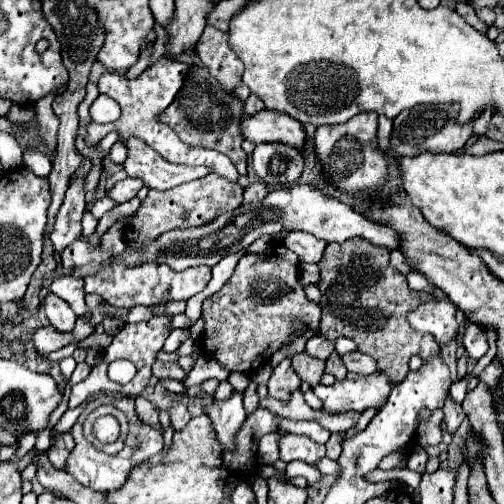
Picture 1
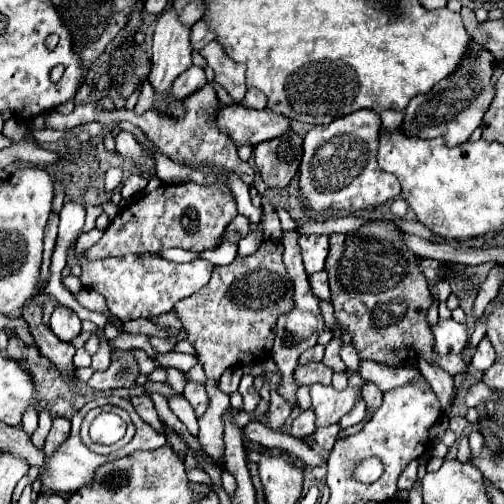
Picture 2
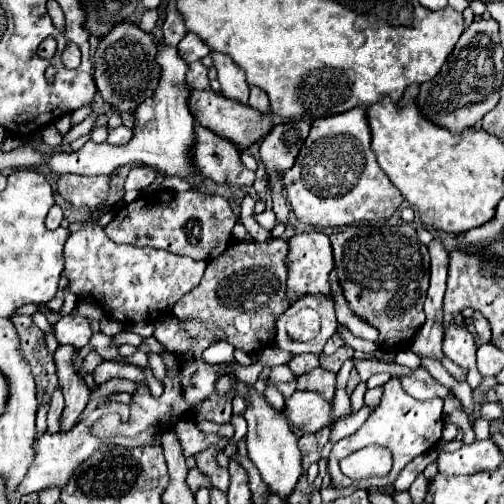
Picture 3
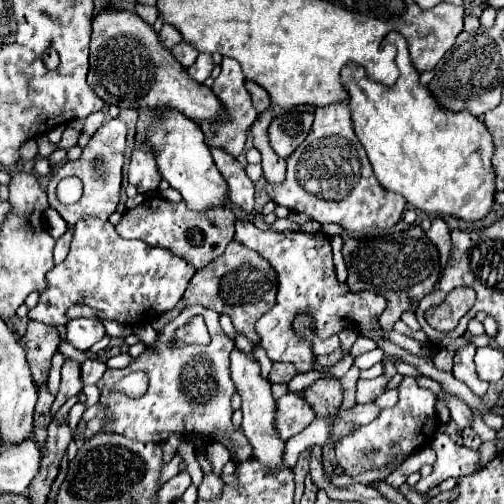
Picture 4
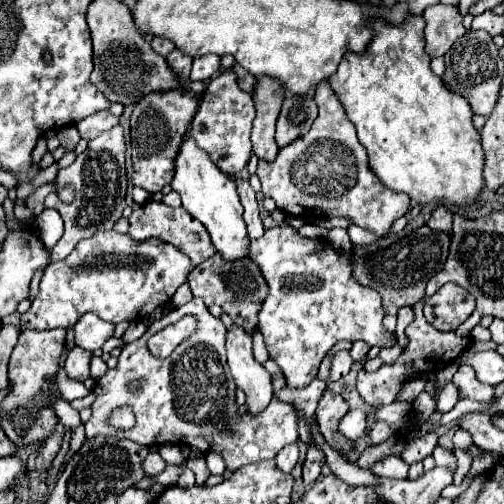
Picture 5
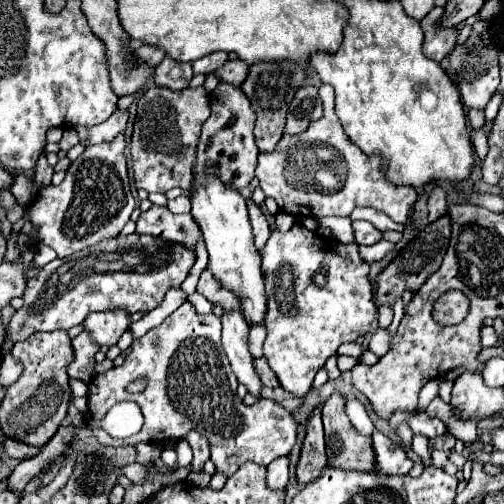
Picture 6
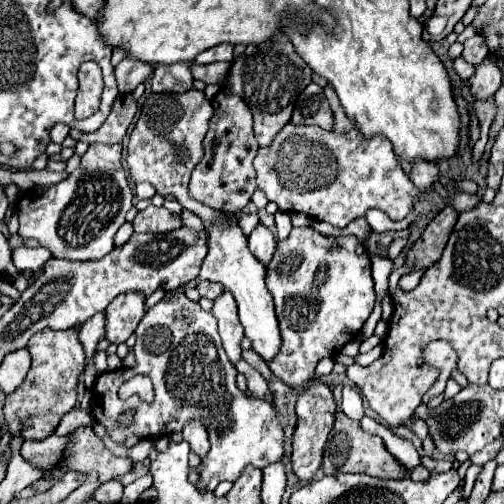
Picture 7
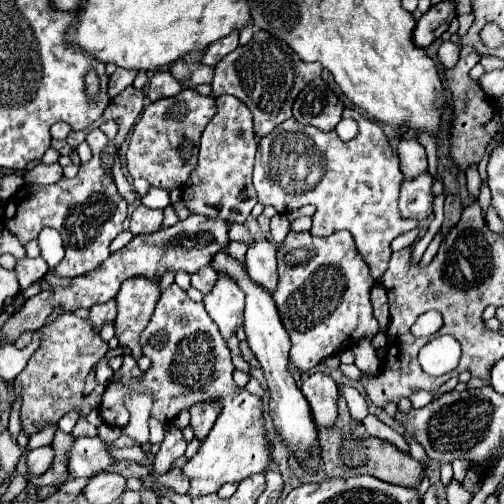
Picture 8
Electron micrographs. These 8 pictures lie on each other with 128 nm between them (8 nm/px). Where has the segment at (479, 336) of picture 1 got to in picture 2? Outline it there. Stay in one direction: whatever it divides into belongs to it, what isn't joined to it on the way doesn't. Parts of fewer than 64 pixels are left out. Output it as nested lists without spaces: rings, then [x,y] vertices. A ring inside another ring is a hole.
[[[482,338],[480,344],[478,344],[478,348],[476,348],[476,352],[474,352],[472,366],[478,368],[480,372],[484,372],[484,370],[488,370],[494,364],[494,358],[496,358],[496,354],[494,354],[494,348],[492,348],[490,340]]]

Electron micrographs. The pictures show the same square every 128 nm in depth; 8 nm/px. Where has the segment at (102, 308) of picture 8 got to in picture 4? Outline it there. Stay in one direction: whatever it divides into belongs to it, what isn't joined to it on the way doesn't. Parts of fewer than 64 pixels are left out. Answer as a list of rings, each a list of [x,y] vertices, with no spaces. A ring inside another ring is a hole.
[[[66,360],[62,366],[62,380],[60,380],[60,388],[58,394],[54,398],[54,404],[50,408],[50,416],[54,418],[56,412],[60,410],[60,406],[74,394],[78,394],[82,390],[82,380],[80,380],[80,364],[74,360]]]

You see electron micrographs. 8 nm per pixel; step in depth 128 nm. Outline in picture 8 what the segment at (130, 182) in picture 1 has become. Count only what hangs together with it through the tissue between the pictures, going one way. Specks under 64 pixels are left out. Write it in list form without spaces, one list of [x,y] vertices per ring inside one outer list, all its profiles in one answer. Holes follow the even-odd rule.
[[[194,88],[182,90],[174,98],[160,98],[152,102],[140,116],[130,136],[126,152],[126,166],[130,176],[144,178],[152,186],[164,190],[180,188],[184,180],[188,180],[192,168],[196,166],[200,136],[214,114],[216,114],[214,98],[202,96]],[[228,222],[228,236],[230,236],[230,240],[242,240],[246,244],[252,244],[252,236],[244,224]]]

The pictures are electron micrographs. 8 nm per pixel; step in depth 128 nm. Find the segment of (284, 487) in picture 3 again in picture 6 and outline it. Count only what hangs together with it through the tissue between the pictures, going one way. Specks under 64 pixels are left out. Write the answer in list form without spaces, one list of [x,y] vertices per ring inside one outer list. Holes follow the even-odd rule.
[[[224,312],[222,316],[222,346],[230,360],[230,366],[240,384],[248,388],[254,398],[262,398],[260,392],[264,388],[256,368],[254,358],[248,350],[248,330],[250,324],[244,320],[240,312]]]

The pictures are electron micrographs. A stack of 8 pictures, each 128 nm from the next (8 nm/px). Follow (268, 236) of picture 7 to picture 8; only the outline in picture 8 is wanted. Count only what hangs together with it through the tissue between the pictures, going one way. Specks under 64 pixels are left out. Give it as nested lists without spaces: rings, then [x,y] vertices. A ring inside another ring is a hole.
[[[254,240],[246,252],[246,268],[252,280],[268,292],[276,290],[276,246],[270,240]]]

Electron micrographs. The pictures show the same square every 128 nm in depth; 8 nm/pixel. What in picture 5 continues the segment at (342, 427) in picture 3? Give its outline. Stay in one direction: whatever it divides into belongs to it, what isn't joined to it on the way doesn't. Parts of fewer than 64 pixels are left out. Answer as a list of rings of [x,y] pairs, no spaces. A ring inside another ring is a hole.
[[[416,378],[408,380],[403,385],[403,389],[400,391],[396,398],[396,402],[412,402],[422,391],[425,389],[425,379]]]

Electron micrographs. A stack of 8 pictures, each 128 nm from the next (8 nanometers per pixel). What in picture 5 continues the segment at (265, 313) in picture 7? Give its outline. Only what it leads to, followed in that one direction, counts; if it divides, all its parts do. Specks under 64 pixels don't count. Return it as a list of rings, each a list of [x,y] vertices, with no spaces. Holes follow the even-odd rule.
[[[192,134],[184,136],[174,160],[174,190],[182,196],[182,206],[206,226],[212,244],[224,256],[224,260],[248,256],[248,234],[242,218],[242,204],[236,194],[236,184],[230,176],[220,172],[216,164],[212,164],[210,156],[202,148],[196,146]]]

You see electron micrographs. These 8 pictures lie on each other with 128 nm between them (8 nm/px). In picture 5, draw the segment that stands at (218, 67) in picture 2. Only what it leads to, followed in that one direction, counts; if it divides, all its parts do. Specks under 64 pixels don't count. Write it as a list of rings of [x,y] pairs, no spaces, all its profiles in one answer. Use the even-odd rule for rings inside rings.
[[[228,68],[220,76],[212,78],[210,86],[202,94],[202,100],[196,110],[194,120],[190,124],[190,130],[192,130],[196,144],[210,154],[212,162],[224,174],[236,176],[248,164],[248,160],[252,156],[250,128],[252,128],[254,116],[256,116],[256,108],[254,108],[252,96],[238,88],[236,74],[232,68]]]

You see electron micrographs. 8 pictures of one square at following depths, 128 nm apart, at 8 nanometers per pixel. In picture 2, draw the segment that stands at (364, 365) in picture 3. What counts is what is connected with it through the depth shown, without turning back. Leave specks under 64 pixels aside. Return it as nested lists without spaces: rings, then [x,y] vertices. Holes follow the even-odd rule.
[[[344,340],[344,342],[342,342],[342,348],[340,348],[340,358],[342,358],[342,362],[346,364],[346,368],[348,368],[348,370],[352,370],[352,372],[356,372],[356,370],[358,370],[360,356],[358,356],[356,346],[352,344],[352,340]]]

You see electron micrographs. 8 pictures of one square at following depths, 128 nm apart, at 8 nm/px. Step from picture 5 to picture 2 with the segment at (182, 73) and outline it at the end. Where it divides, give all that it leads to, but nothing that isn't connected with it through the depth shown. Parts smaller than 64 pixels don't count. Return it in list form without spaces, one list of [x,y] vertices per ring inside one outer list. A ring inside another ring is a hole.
[[[204,18],[198,20],[192,26],[192,44],[194,44],[194,50],[200,50],[212,38],[214,38],[214,32],[210,30],[210,26],[208,26],[208,22]]]

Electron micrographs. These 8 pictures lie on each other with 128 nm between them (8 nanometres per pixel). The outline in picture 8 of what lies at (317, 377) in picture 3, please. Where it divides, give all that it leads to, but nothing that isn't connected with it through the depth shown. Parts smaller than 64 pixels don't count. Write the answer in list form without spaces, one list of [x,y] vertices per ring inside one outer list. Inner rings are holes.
[[[340,394],[338,398],[338,420],[332,428],[324,428],[320,430],[320,458],[324,462],[324,472],[326,476],[340,476],[340,478],[348,478],[348,476],[358,476],[358,474],[368,474],[374,476],[378,480],[390,482],[390,484],[400,484],[400,486],[410,486],[416,488],[422,476],[422,466],[410,458],[410,454],[400,452],[396,446],[392,446],[386,440],[368,436],[362,422],[356,422],[354,418],[350,418],[348,408],[346,408],[346,400]]]

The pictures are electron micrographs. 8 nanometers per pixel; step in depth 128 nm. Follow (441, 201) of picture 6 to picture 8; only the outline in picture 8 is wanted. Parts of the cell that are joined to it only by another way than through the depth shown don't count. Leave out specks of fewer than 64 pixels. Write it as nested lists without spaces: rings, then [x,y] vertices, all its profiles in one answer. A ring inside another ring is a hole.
[[[402,140],[398,146],[398,156],[400,156],[400,170],[404,178],[412,180],[428,170],[428,160],[426,160],[426,150],[418,140]]]

